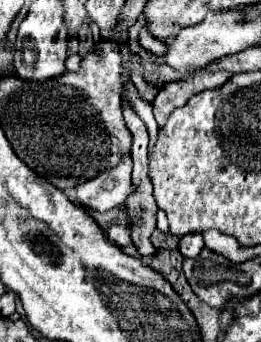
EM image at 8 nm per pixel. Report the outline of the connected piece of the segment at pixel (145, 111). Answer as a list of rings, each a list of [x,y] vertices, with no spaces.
[[[131,84],[127,88],[126,97],[131,103],[133,110],[145,122],[149,135],[148,149],[152,150],[158,138],[159,126],[153,114],[153,107],[151,103],[142,100],[138,94],[136,87]]]

